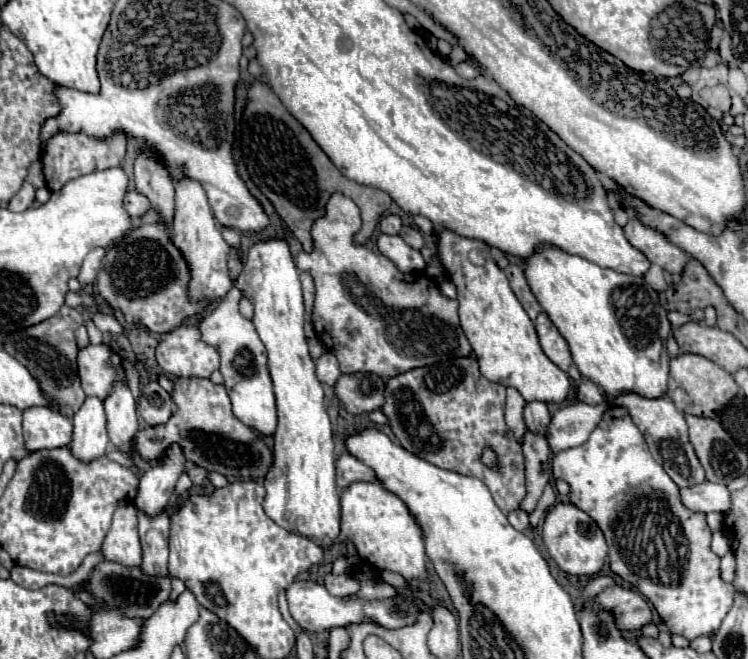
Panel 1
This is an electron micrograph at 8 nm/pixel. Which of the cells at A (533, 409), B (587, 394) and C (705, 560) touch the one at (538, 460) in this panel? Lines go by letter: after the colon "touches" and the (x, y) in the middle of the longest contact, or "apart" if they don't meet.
A: touches (536, 434)
B: apart
C: touches (550, 466)

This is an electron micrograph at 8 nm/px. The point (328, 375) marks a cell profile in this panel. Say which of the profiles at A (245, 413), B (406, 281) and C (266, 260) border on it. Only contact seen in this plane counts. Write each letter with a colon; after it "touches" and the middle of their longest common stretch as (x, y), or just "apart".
A: apart
B: touches (335, 358)
C: touches (316, 376)

